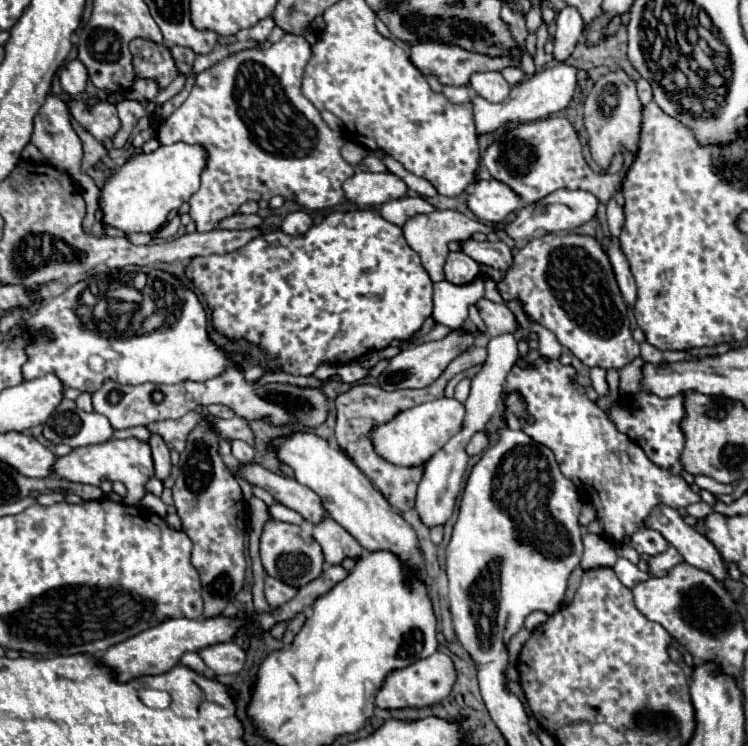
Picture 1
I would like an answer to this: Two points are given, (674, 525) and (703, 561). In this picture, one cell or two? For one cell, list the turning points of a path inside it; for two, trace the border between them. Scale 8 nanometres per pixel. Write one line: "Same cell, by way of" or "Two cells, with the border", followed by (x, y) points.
Same cell, by way of (675, 537), (692, 557)

